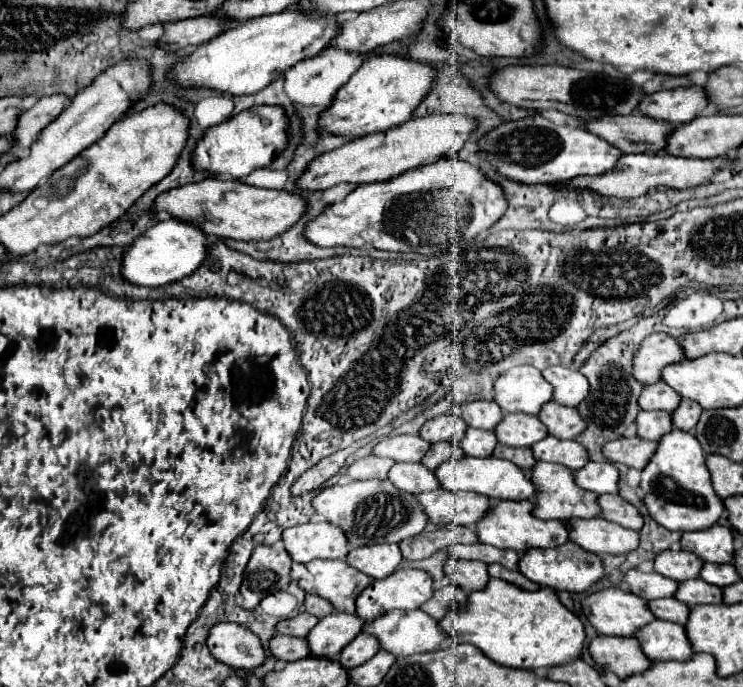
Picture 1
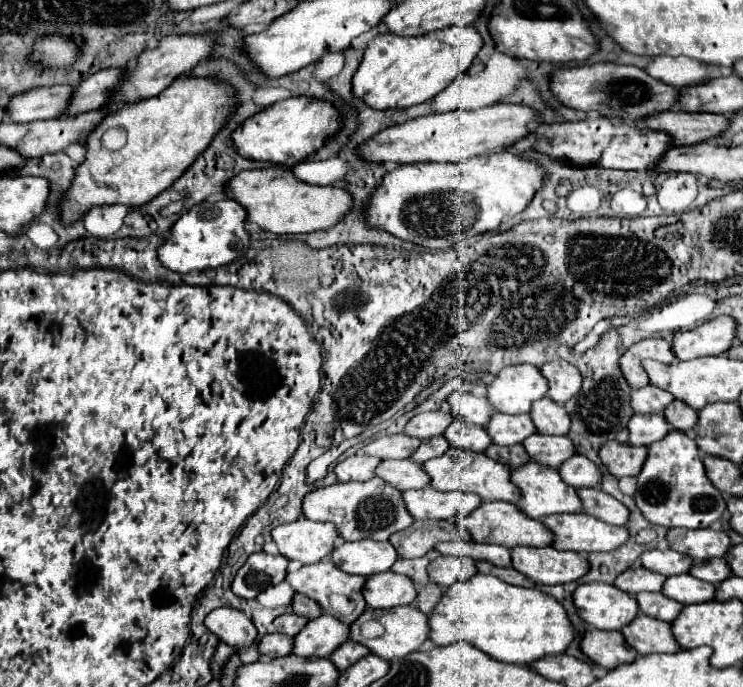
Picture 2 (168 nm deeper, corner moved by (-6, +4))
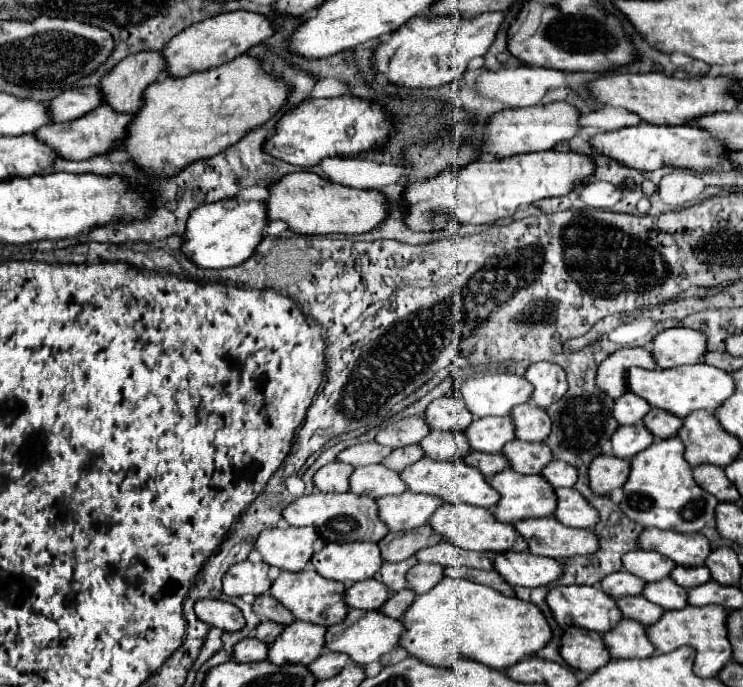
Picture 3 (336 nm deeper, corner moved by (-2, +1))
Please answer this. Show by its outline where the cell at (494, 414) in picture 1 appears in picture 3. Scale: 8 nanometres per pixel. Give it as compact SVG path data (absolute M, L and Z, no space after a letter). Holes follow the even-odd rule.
M447 394L427 406L425 422L431 430L463 432L473 422L473 414L453 394Z

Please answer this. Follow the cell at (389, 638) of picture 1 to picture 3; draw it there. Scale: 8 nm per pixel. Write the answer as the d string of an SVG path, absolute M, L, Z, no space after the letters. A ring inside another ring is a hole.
M351 609L343 622L337 622L327 628L325 632L325 648L331 652L343 652L347 654L355 664L371 664L381 660L383 654L397 648L397 638L403 634L403 626L399 626L399 620L383 618L379 611L364 611Z

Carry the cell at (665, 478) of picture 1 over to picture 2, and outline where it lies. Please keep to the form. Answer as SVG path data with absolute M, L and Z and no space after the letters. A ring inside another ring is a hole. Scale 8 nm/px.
M671 429L659 443L649 445L647 461L637 475L633 499L647 521L663 527L711 525L725 511L725 499L709 481L697 443L679 429Z

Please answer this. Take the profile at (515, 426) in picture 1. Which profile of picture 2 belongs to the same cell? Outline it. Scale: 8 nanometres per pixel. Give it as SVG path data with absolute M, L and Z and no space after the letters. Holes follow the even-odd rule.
M495 413L485 429L491 435L493 443L497 445L523 443L527 437L537 433L531 415L507 415L507 413Z

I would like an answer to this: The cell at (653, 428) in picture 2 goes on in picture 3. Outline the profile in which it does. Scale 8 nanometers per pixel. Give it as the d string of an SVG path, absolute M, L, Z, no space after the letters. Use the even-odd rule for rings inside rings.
M643 424L621 426L611 436L613 456L623 458L623 460L631 460L635 454L645 450L653 440L655 438L651 438L651 434L647 434L647 430L643 430Z

